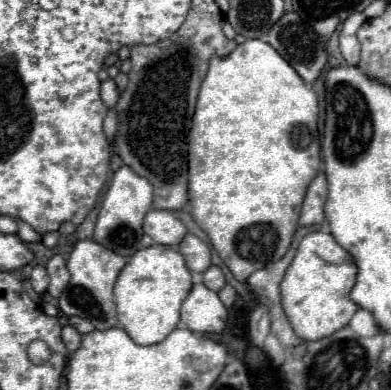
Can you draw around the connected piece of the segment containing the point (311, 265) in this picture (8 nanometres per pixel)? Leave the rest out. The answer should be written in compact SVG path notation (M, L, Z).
M322 231L308 233L300 241L296 257L294 257L292 265L286 269L286 275L282 279L282 307L284 307L284 313L286 313L292 329L296 331L296 335L306 341L314 341L314 339L322 339L322 337L332 335L334 331L346 327L348 321L352 319L352 315L358 311L358 305L348 295L350 289L354 287L354 281L356 281L356 267L354 267L350 253L346 249L342 249L330 233L322 233Z

